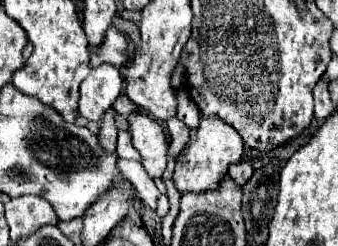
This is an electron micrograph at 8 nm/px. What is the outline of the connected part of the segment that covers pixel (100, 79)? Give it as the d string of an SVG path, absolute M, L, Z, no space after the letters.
M102 64L90 70L88 78L80 84L78 114L84 116L86 120L100 122L104 112L122 94L122 88L124 88L124 78L120 76L116 66Z

